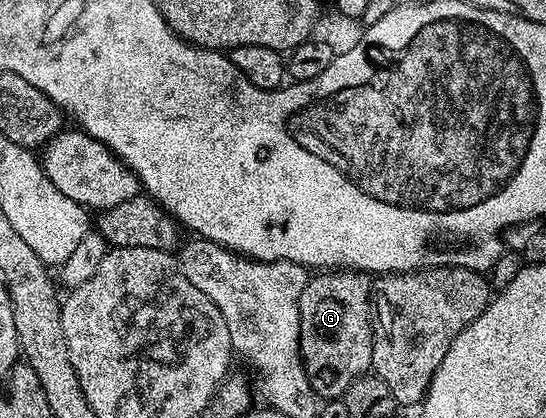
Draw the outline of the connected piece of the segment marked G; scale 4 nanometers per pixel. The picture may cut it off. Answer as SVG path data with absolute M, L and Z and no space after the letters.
M328 269L309 278L300 298L300 357L310 385L321 400L339 400L352 382L372 365L372 320L370 300L374 287L363 271Z

